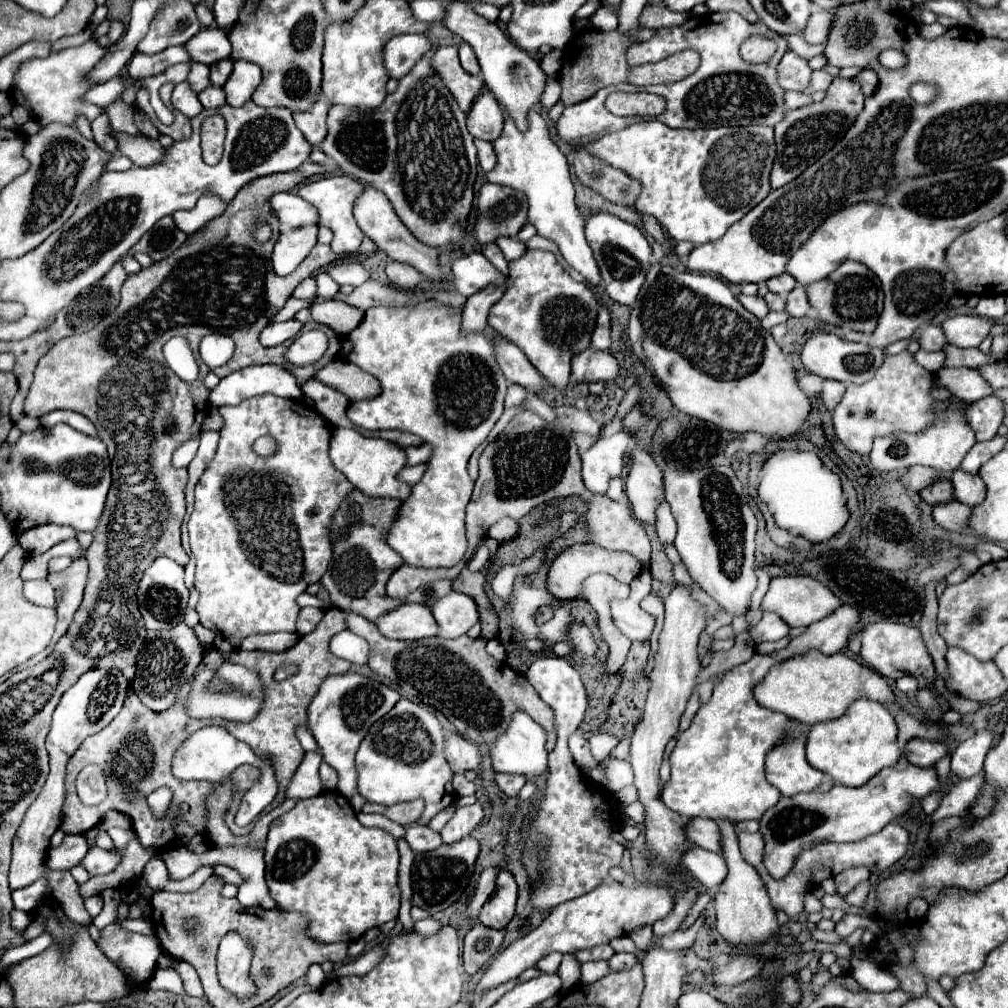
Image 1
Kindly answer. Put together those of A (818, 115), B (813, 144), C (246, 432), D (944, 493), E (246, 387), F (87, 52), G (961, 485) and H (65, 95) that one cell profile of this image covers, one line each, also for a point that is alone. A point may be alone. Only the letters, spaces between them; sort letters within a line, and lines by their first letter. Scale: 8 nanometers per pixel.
A B
C
D
E
F H
G

